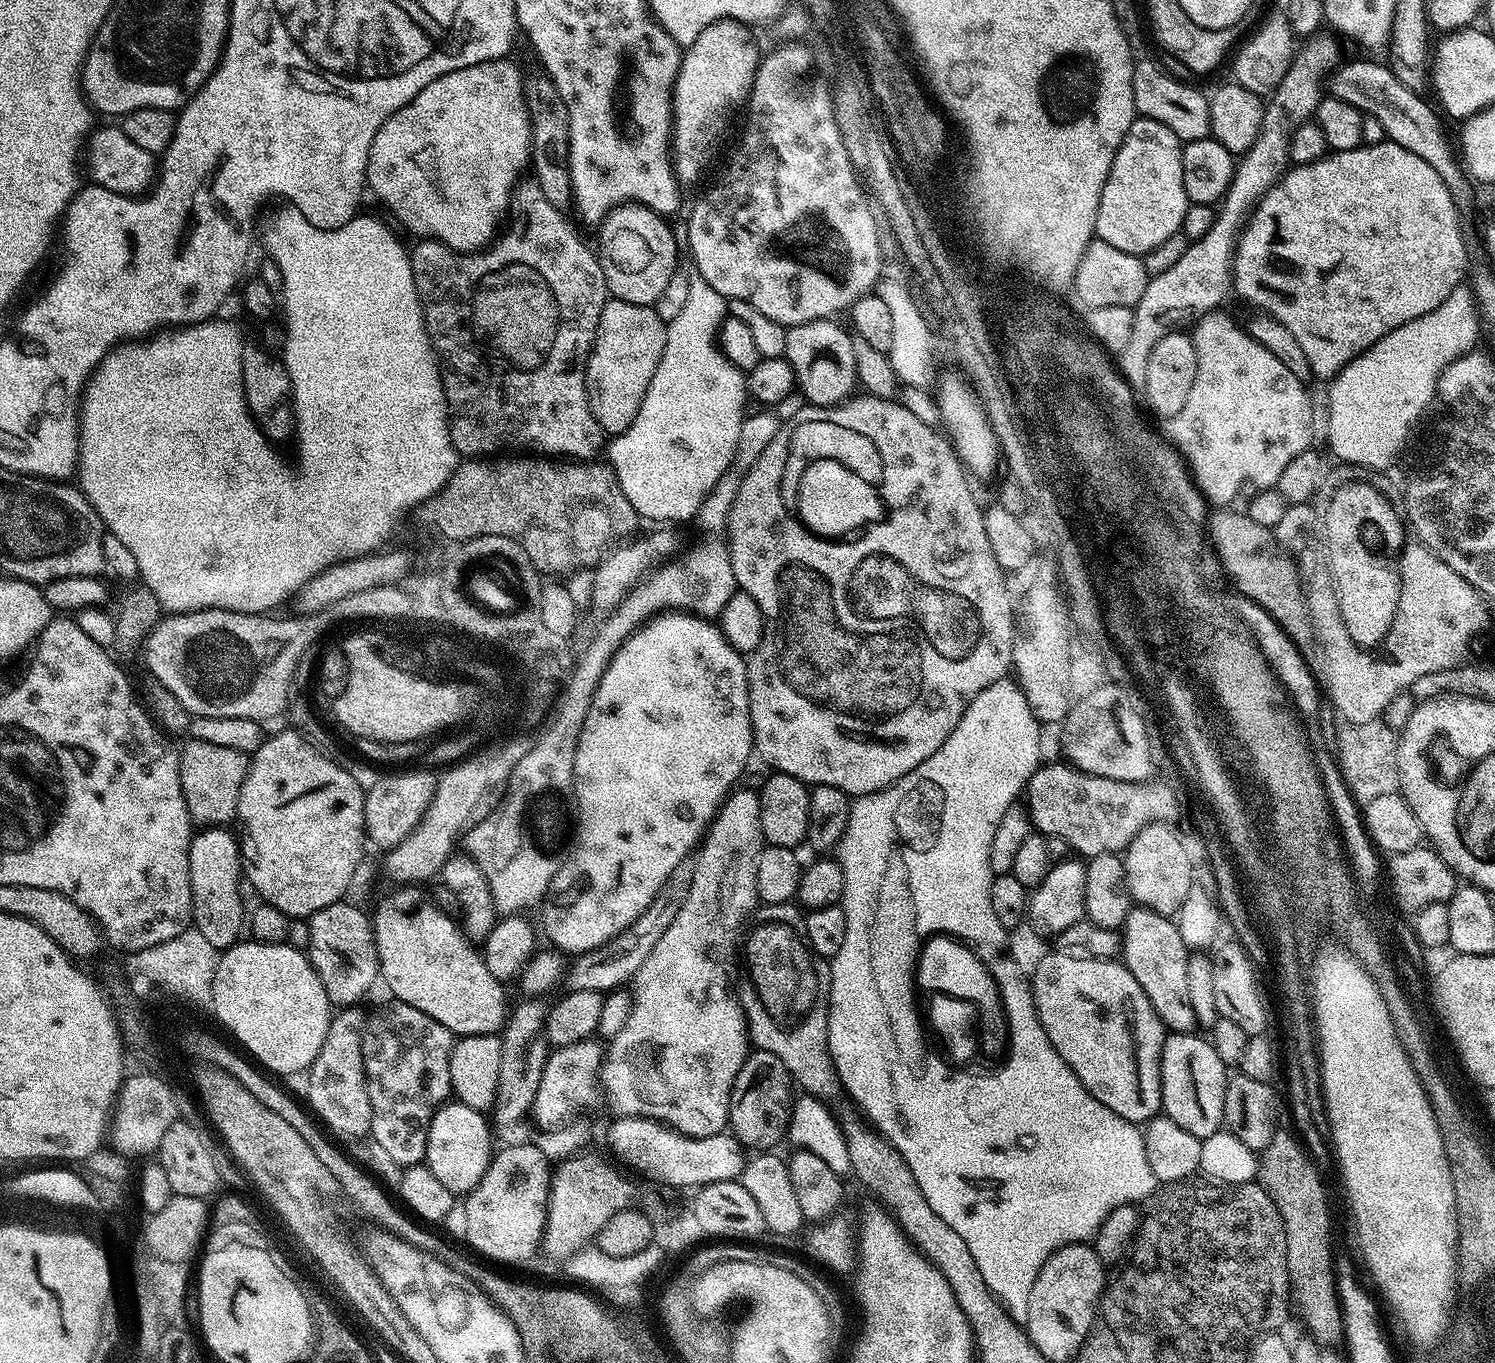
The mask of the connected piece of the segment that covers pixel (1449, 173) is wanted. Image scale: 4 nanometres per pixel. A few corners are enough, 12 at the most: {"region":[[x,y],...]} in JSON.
{"region":[[1341,63],[1331,99],[1445,178],[1462,172],[1437,109],[1387,63]]}

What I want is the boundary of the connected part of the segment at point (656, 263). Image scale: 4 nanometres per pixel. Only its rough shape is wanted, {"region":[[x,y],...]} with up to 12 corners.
{"region":[[633,203],[604,218],[615,299],[652,306],[678,271],[673,225]]}

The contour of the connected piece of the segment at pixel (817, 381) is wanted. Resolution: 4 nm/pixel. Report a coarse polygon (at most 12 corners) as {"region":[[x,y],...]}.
{"region":[[835,319],[793,324],[784,356],[809,405],[857,391],[852,336]]}

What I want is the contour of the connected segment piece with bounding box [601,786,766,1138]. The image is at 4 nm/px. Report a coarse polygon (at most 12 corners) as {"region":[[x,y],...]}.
{"region":[[755,787],[729,792],[606,1050],[613,1113],[728,1128],[750,1051],[728,985],[758,904]]}

